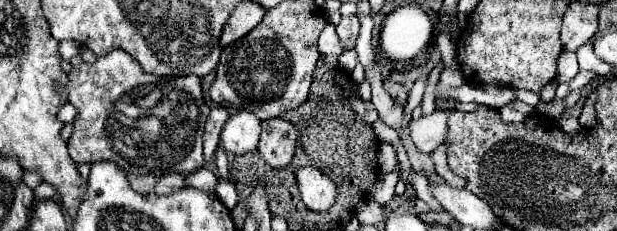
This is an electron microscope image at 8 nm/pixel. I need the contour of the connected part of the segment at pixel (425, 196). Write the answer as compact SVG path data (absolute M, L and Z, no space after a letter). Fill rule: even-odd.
M410 170L408 172L408 179L411 186L416 191L418 198L423 200L430 210L438 213L444 211L438 201L432 196L429 190L429 181L424 175Z

